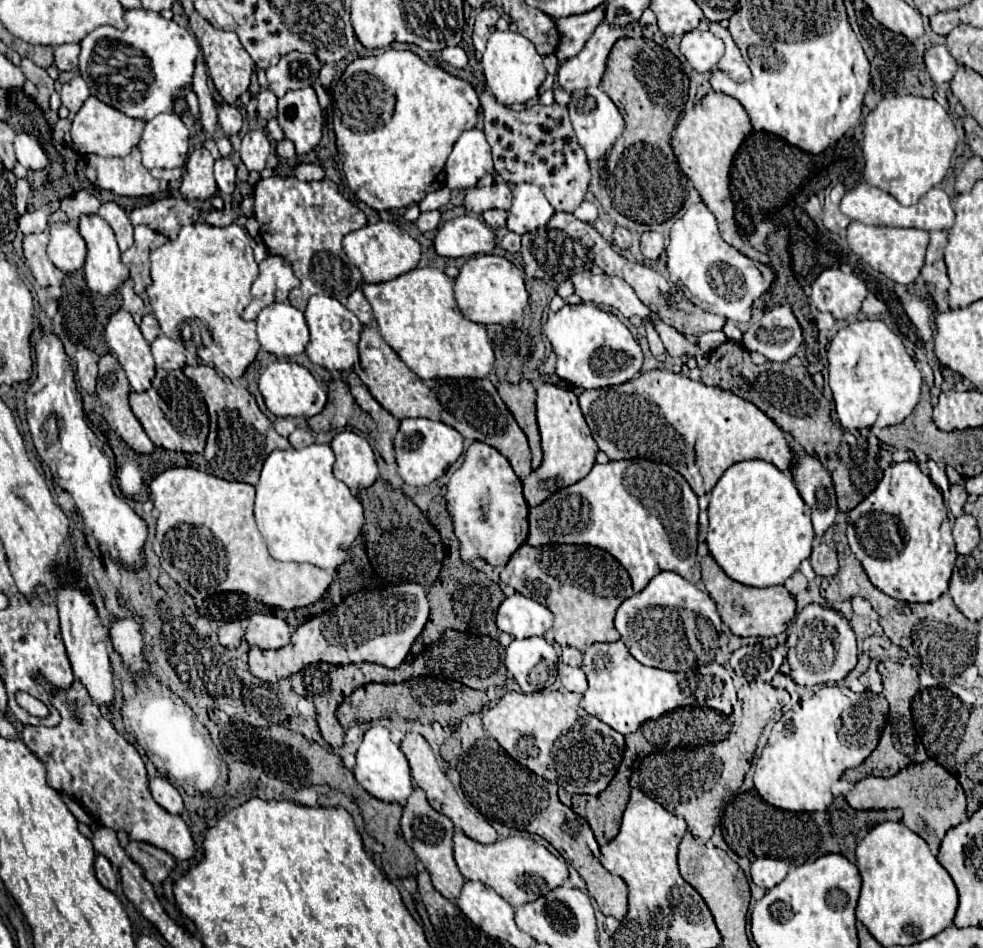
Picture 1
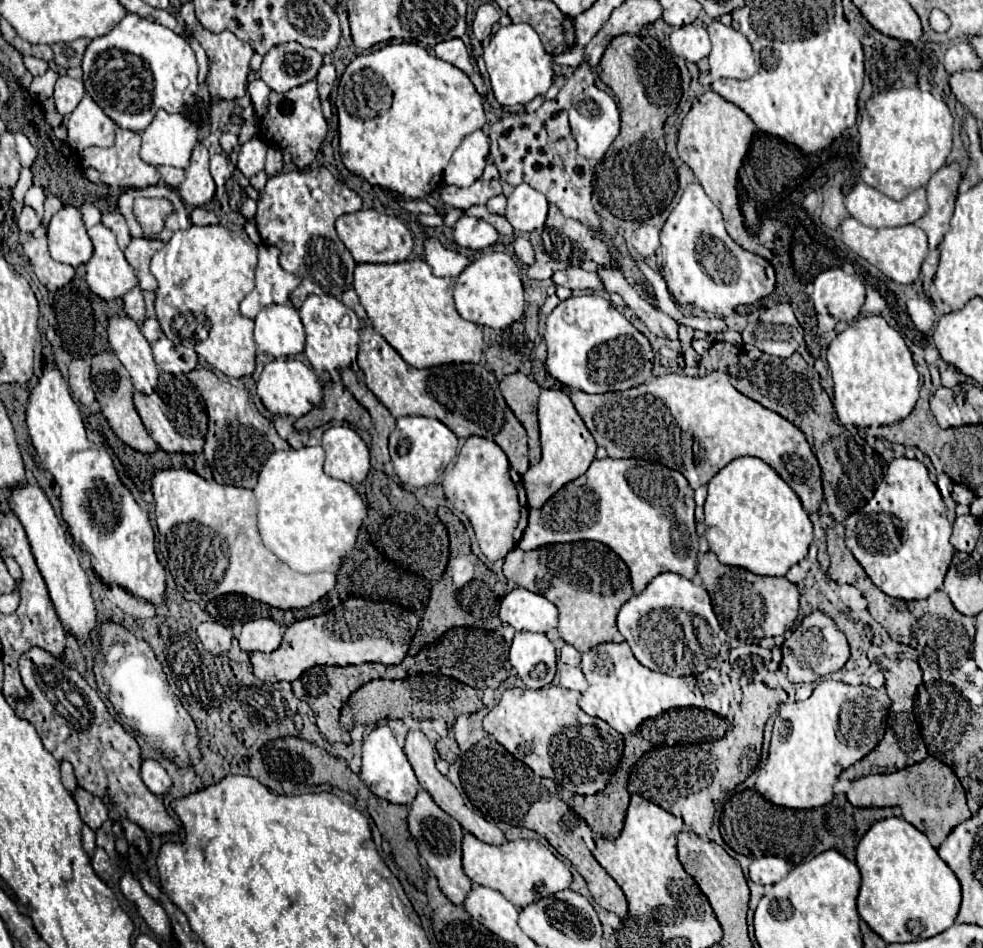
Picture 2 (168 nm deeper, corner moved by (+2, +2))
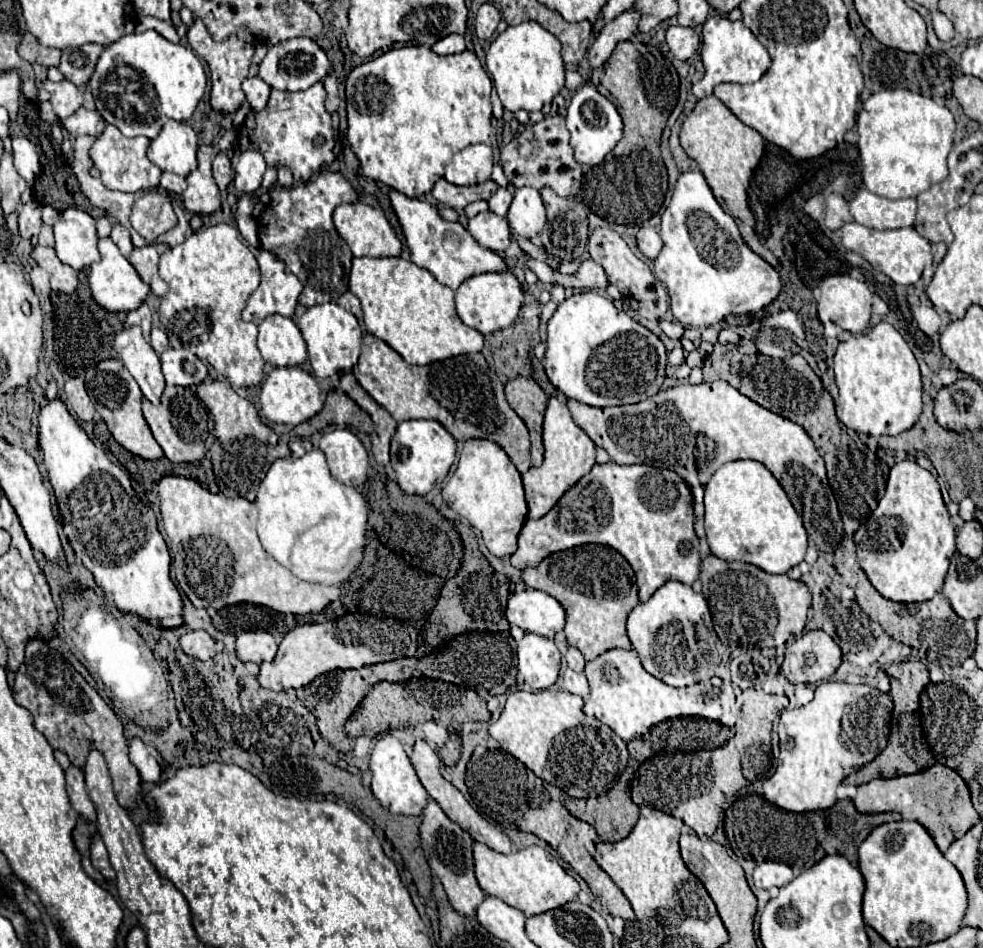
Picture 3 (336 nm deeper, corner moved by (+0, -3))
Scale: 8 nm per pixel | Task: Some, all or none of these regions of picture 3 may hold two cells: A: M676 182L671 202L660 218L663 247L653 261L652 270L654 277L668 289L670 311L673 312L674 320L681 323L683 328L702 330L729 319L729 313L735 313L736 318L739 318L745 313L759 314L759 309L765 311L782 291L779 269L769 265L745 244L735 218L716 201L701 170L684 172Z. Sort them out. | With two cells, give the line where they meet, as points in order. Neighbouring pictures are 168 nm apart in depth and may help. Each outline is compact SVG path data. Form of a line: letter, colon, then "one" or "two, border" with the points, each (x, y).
A: one

